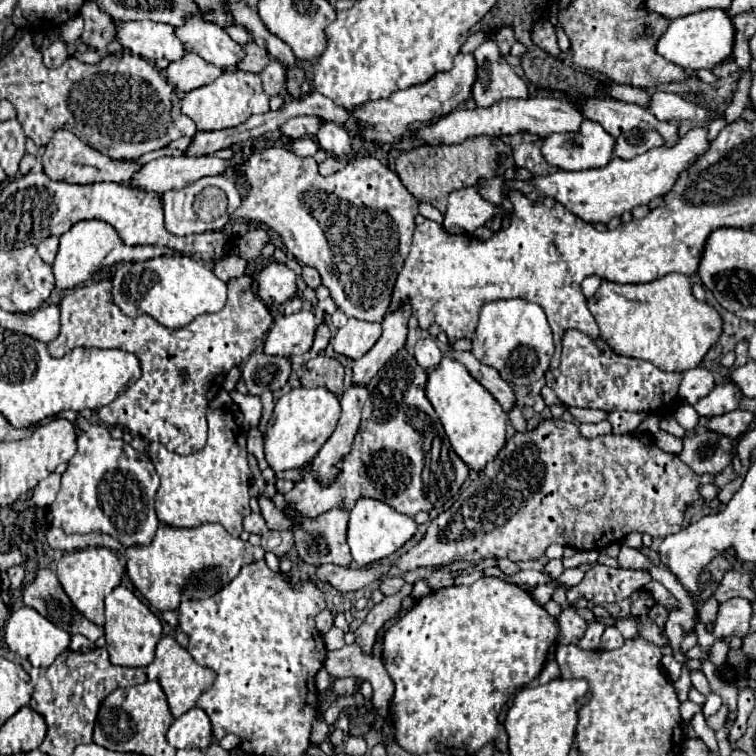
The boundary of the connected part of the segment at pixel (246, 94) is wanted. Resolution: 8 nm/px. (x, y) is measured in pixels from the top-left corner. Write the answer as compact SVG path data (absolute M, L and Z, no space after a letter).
M225 71L213 83L185 93L181 111L195 121L197 131L219 131L227 127L237 127L255 113L267 113L269 95L265 95L259 75L243 73L243 71Z

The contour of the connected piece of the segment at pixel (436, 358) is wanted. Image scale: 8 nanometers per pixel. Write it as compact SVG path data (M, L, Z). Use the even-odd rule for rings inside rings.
M423 337L415 345L415 359L423 369L431 369L441 361L443 353L439 351L437 343L431 337Z

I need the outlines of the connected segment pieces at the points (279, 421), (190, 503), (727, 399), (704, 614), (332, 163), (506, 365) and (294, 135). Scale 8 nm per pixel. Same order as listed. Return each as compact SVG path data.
M297 387L285 393L273 409L271 421L267 425L265 433L265 459L273 471L287 471L287 469L299 469L307 461L311 461L317 451L323 447L325 439L335 431L337 419L339 419L339 399L323 387L305 389Z
M207 409L209 439L207 445L191 455L177 455L167 451L161 443L149 445L149 457L161 477L161 487L155 497L155 509L161 523L185 529L203 523L221 523L225 531L239 537L243 531L243 517L249 509L249 465L245 449L245 433L233 421L229 409Z
M725 383L721 387L715 387L703 399L699 399L693 409L699 413L699 417L719 417L735 411L741 397L741 391L733 383Z
M711 597L701 607L701 623L707 627L707 625L713 625L715 621L717 621L717 601Z
M329 157L327 161L323 161L323 163L319 165L319 173L321 173L321 175L331 175L331 173L335 173L335 171L339 171L339 169L343 169L343 163L341 163L337 157Z
M501 299L485 303L481 307L471 353L481 363L497 369L509 385L531 385L539 381L549 369L549 359L553 351L555 347L551 327L543 309L537 303L525 299Z
M293 117L287 123L281 125L281 135L289 137L289 139L301 139L301 137L313 137L317 133L321 119L313 119L313 117Z

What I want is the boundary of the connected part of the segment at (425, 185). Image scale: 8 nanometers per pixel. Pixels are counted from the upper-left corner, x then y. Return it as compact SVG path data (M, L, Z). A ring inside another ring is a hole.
M473 137L461 145L449 145L449 147L421 145L411 151L405 151L397 157L395 171L417 201L427 201L443 213L447 207L447 195L451 191L471 187L477 183L479 177L503 175L513 165L515 163L513 163L511 147L505 145L501 139Z

